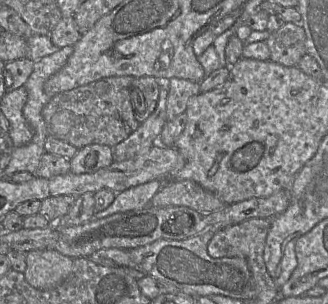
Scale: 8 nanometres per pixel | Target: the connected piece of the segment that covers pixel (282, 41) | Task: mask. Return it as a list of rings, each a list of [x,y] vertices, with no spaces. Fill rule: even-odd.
[[[285,22],[266,40],[270,61],[285,67],[297,67],[300,59],[307,54],[305,41],[305,31],[300,24]]]

